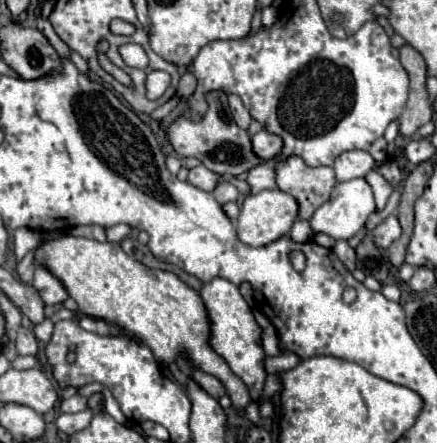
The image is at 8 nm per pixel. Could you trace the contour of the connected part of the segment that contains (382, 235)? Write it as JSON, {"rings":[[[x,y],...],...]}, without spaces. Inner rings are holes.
{"rings":[[[389,216],[379,226],[375,226],[375,230],[371,230],[371,234],[373,234],[373,240],[379,248],[389,248],[389,244],[401,236],[399,220],[395,216]]]}

